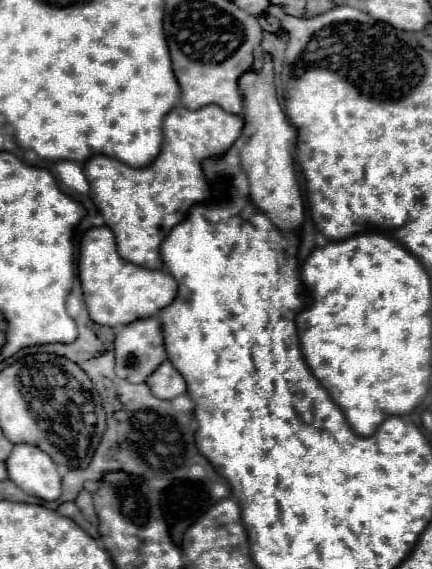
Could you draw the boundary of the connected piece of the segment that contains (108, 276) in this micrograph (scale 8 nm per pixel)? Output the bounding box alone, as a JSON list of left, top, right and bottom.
[78,226,178,326]

